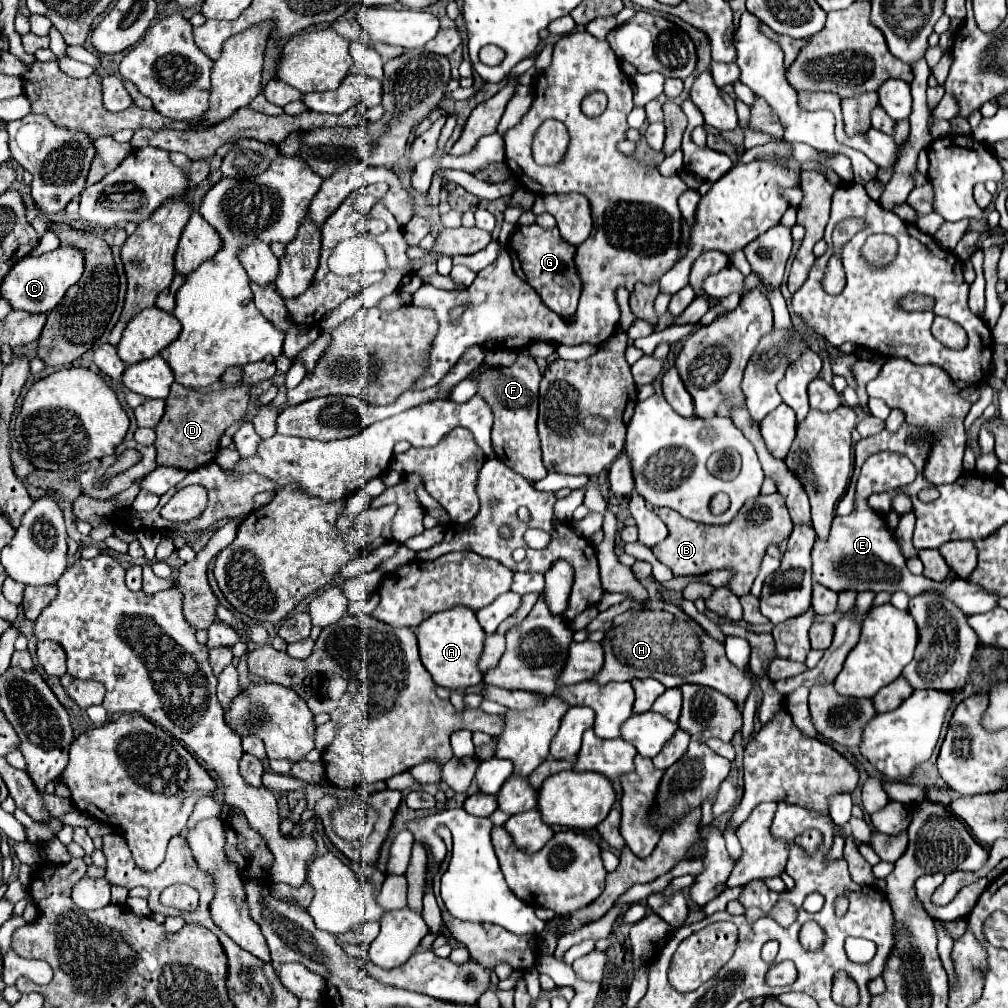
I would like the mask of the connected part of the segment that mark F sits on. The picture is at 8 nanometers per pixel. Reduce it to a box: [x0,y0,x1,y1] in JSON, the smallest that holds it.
[478,356,546,480]

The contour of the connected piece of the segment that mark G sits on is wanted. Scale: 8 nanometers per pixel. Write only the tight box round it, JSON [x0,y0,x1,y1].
[506,224,580,316]

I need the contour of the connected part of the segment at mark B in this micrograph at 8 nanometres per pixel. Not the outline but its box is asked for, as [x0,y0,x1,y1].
[652,494,792,596]

